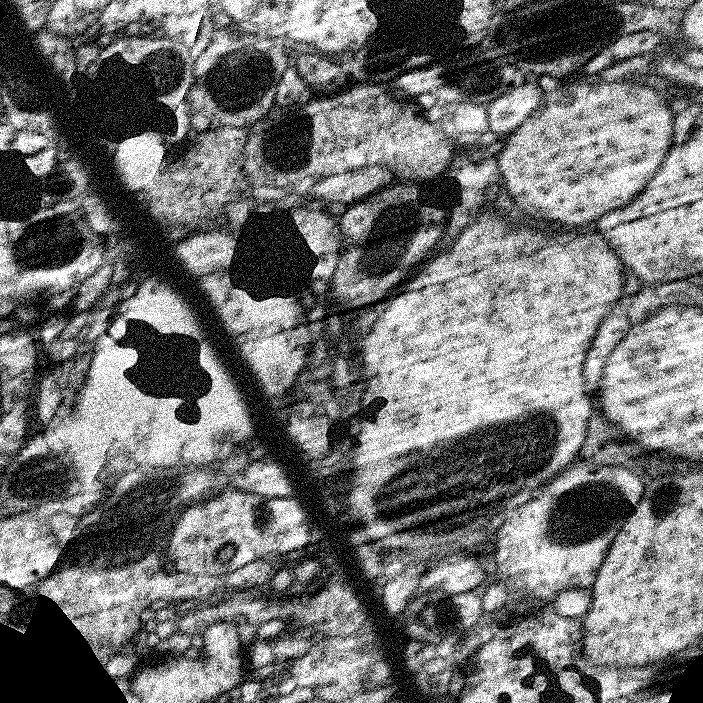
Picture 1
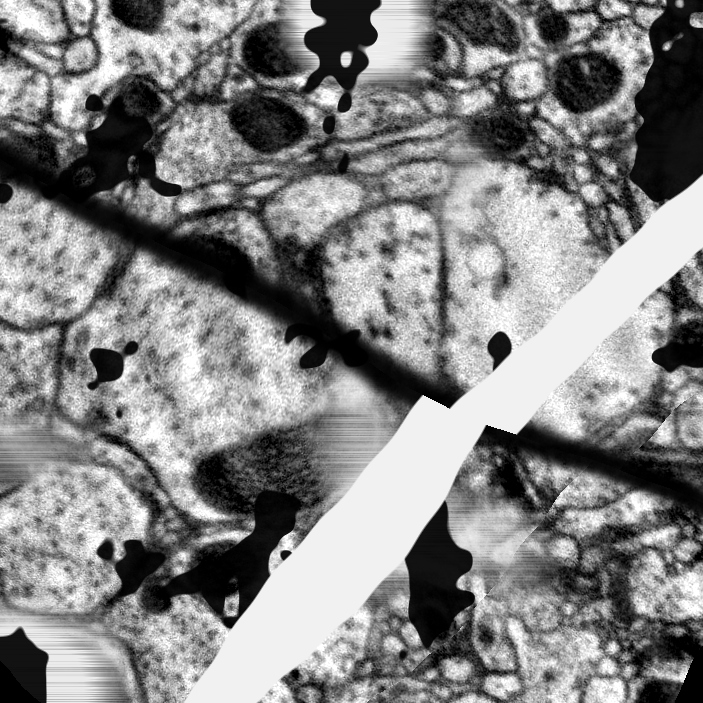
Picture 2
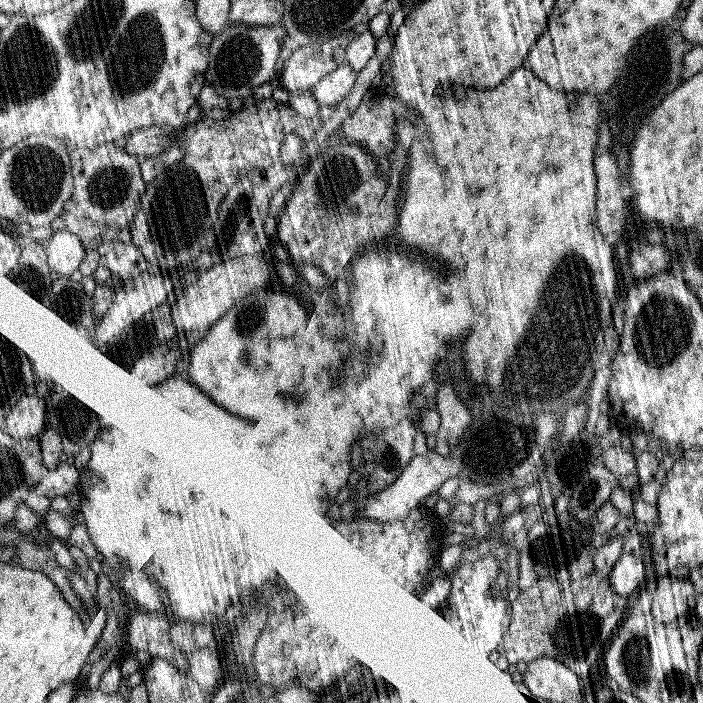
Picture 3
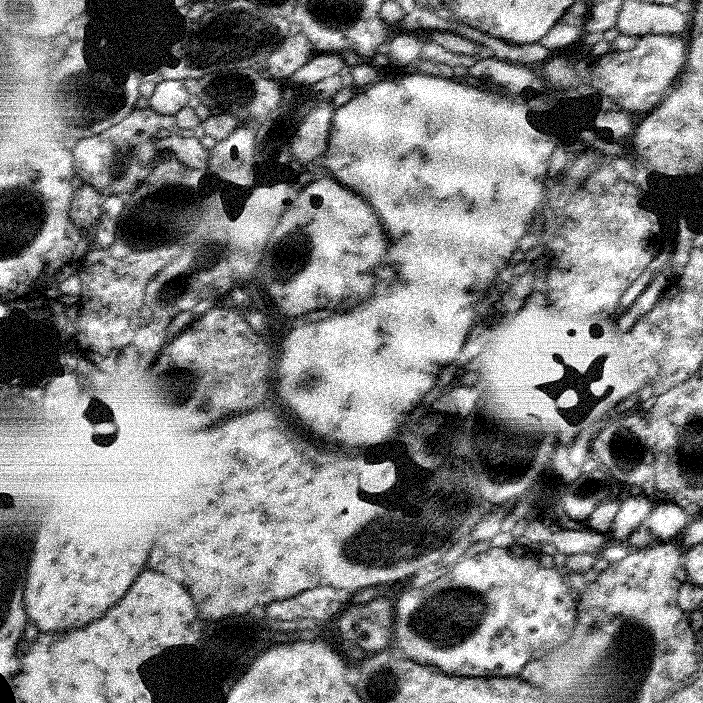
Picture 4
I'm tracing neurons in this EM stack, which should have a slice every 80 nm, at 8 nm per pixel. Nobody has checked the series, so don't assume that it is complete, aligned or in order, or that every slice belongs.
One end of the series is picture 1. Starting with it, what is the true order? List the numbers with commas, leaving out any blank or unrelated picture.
1, 2, 3, 4

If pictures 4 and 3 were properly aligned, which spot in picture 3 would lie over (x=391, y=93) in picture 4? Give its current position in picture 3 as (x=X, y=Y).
(x=95, y=496)

